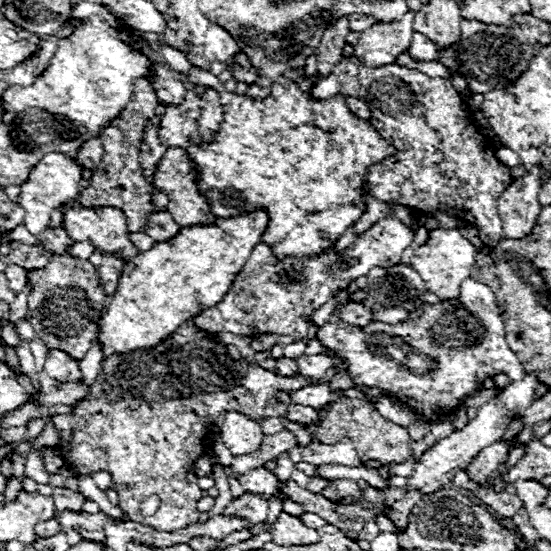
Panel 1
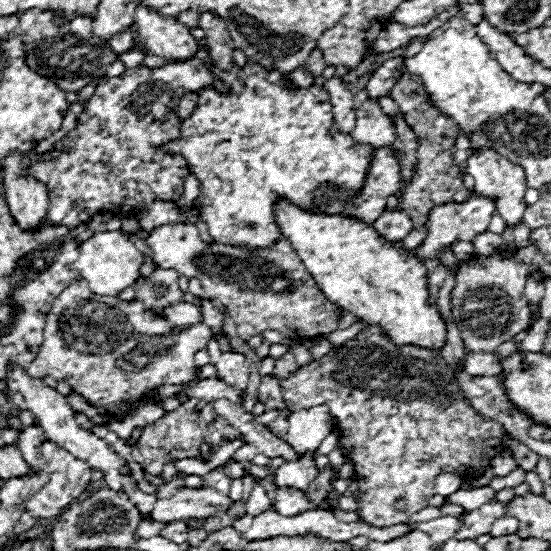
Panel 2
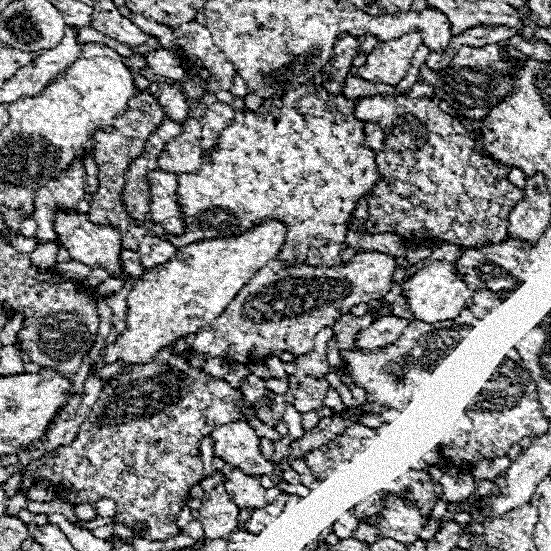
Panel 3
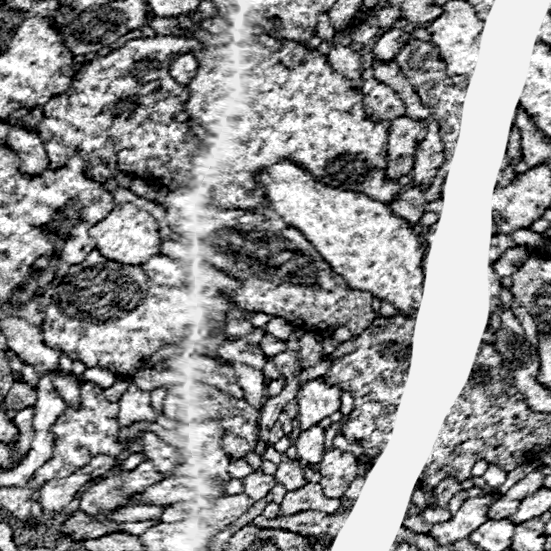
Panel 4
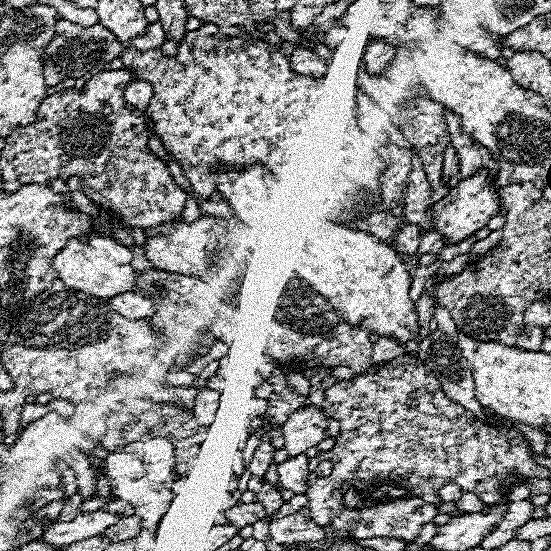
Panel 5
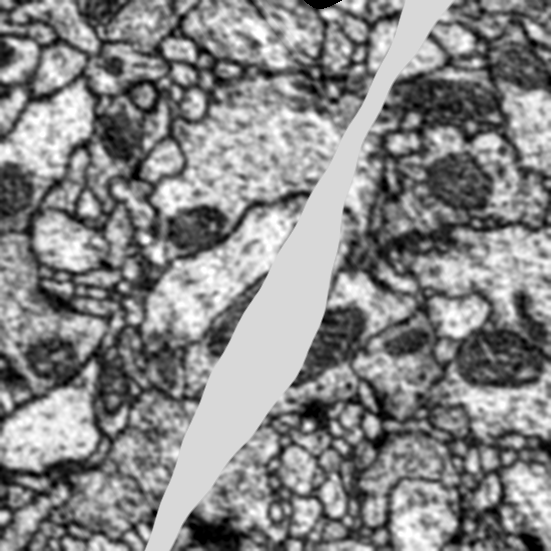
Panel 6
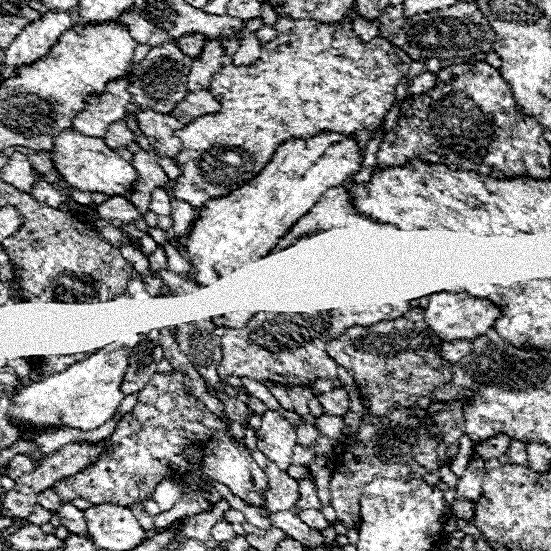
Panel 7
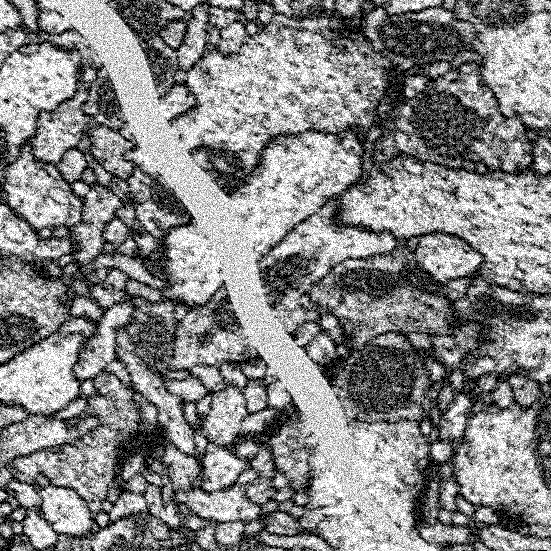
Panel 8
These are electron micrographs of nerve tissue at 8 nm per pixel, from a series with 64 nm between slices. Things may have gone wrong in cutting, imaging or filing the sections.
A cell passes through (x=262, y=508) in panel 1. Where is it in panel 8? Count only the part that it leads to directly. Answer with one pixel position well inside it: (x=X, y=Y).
(x=260, y=492)

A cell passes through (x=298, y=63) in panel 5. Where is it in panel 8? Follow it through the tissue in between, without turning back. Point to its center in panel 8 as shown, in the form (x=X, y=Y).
(x=233, y=37)

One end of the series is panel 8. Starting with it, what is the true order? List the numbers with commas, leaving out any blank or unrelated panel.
8, 7, 6, 5, 4, 3, 2, 1

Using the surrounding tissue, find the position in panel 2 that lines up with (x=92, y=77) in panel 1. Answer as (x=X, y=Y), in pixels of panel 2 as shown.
(x=458, y=77)

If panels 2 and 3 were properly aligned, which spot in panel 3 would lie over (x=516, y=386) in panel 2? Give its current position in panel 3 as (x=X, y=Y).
(x=33, y=411)

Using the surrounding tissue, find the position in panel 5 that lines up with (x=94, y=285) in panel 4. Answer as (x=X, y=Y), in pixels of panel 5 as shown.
(x=59, y=315)

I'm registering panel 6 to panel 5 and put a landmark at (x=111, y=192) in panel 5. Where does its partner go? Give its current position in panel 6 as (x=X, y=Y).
(x=438, y=241)

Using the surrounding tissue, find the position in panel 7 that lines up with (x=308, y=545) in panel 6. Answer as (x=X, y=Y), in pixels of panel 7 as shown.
(x=283, y=525)

